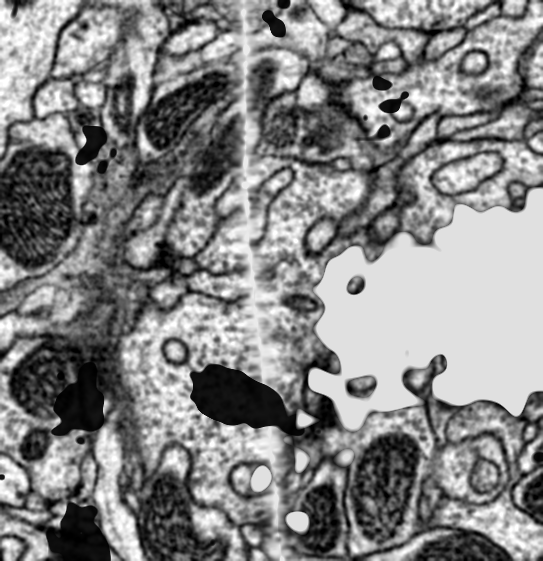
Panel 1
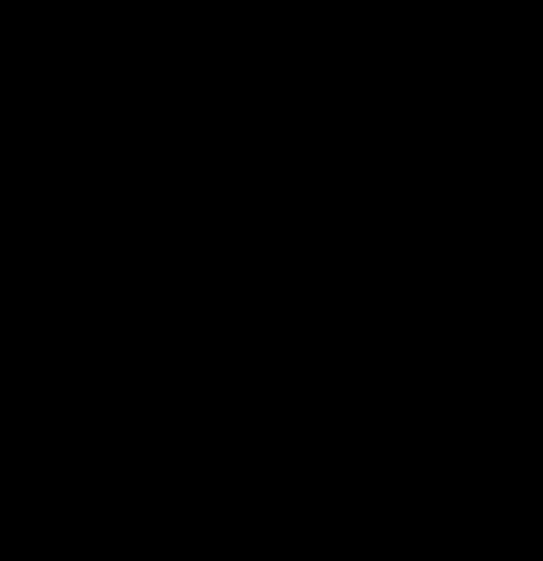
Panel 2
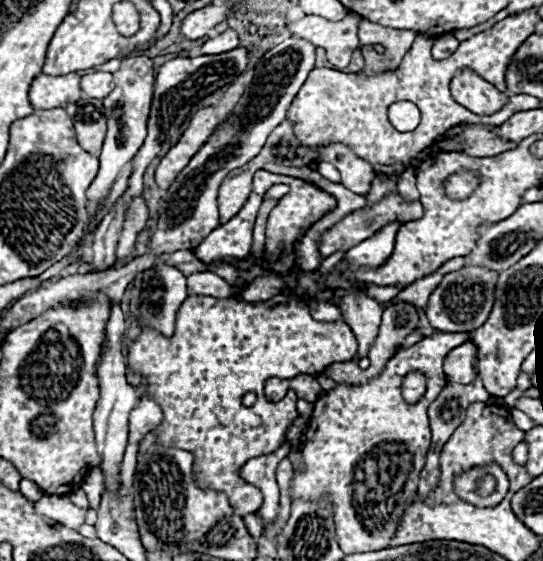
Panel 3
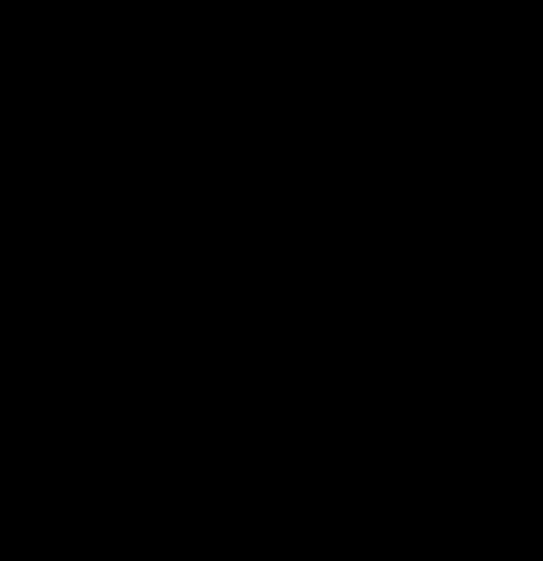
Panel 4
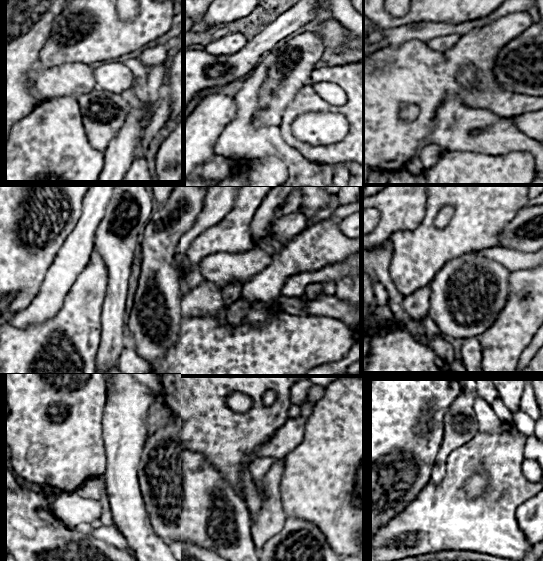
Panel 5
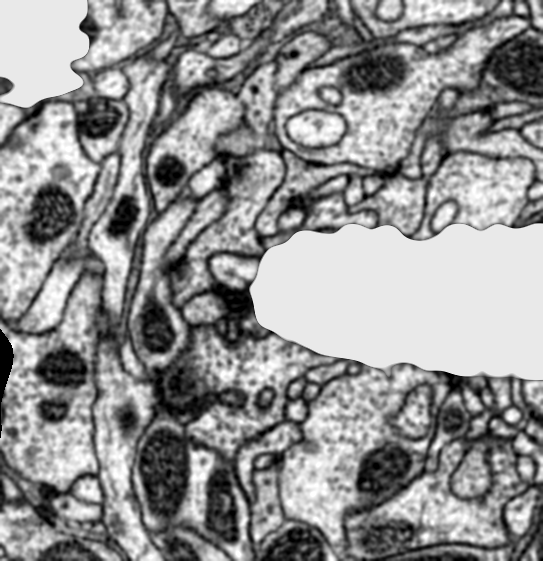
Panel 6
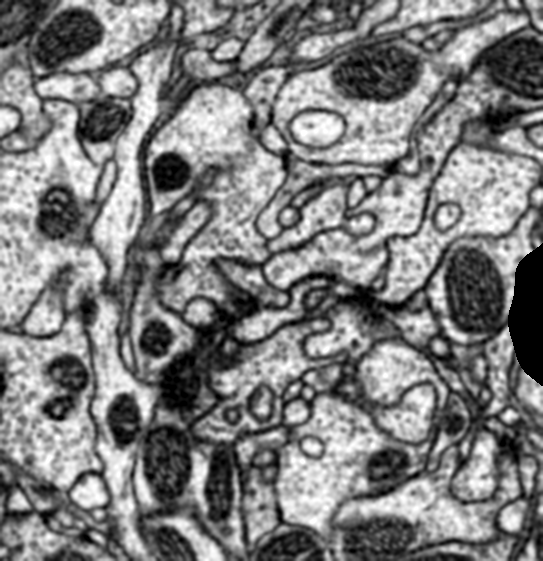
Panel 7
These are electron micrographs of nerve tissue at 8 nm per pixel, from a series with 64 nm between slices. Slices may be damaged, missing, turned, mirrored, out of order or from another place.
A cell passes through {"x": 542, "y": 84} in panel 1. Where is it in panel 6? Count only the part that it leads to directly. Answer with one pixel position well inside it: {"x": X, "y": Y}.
{"x": 529, "y": 69}

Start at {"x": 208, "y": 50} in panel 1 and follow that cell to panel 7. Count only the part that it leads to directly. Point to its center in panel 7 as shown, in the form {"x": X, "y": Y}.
{"x": 230, "y": 50}

